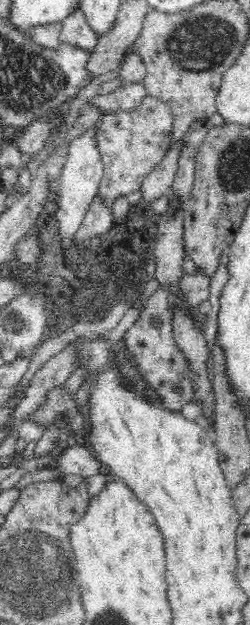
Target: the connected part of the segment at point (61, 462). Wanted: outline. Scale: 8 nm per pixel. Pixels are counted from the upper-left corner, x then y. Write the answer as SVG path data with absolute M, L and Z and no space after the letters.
M78 444L72 447L65 447L59 453L59 458L50 463L49 469L61 471L65 475L81 475L87 477L90 475L99 474L100 462L94 453L89 449L79 446Z

